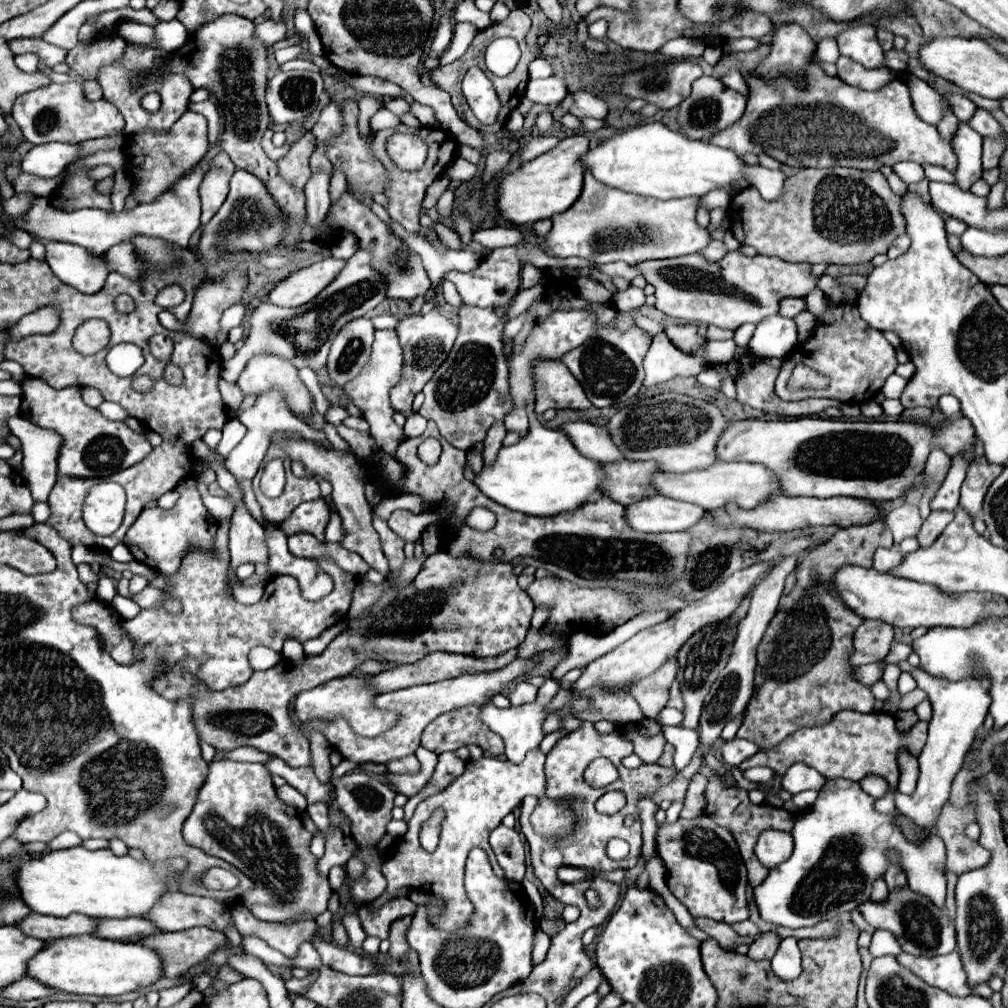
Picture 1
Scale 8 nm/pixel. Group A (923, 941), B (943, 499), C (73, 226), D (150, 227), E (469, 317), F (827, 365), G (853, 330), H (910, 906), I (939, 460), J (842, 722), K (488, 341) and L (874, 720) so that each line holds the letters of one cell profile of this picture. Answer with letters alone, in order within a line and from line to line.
A H
B
C D
E K
F G
I
J L

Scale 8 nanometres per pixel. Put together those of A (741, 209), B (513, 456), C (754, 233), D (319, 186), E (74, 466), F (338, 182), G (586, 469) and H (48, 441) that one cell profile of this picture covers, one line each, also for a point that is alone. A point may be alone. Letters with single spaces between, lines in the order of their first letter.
A C
B G
D
E
F
H

